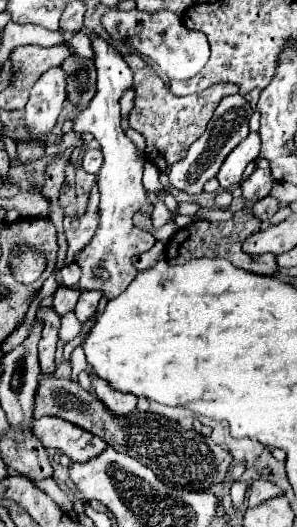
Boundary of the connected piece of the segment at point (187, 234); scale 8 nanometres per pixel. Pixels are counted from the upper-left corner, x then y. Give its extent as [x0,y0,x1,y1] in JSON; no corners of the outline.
[165,211,277,275]

